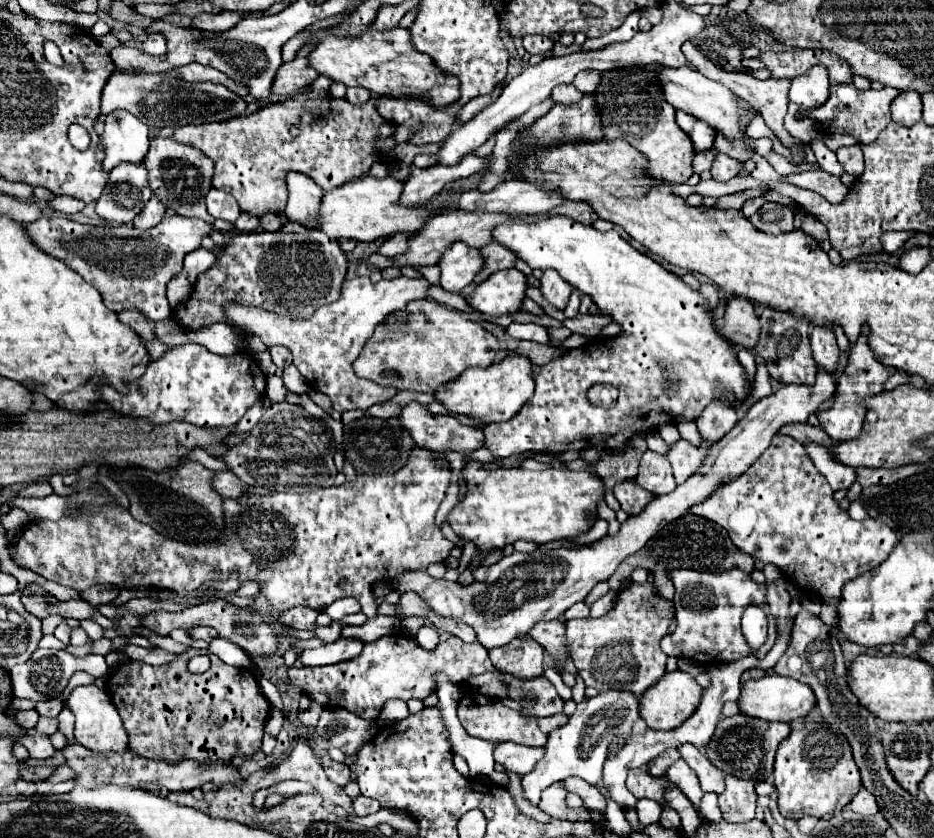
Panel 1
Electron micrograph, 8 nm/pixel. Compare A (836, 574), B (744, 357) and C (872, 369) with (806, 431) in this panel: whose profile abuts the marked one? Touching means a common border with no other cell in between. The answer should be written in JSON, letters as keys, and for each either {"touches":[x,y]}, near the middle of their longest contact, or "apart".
{"A":{"touches":[792,437]},"B":"apart","C":{"touches":[826,433]}}

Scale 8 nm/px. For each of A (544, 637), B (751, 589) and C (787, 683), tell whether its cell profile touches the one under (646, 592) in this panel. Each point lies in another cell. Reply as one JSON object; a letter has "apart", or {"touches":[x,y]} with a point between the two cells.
{"A":{"touches":[564,639]},"B":{"touches":[675,609]},"C":"apart"}

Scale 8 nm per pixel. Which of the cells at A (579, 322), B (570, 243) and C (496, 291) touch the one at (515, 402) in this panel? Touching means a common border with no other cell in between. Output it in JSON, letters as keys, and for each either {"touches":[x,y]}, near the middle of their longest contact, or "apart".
{"A":"apart","B":{"touches":[523,404]},"C":"apart"}

